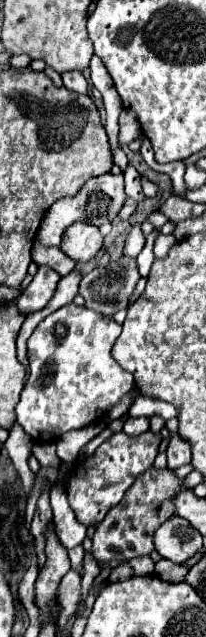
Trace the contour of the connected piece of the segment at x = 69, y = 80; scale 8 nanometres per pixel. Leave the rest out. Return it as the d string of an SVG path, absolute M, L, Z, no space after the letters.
M68 71L62 75L64 79L64 87L74 91L74 93L80 93L80 95L86 95L88 93L88 83L84 79L84 75L80 71Z

